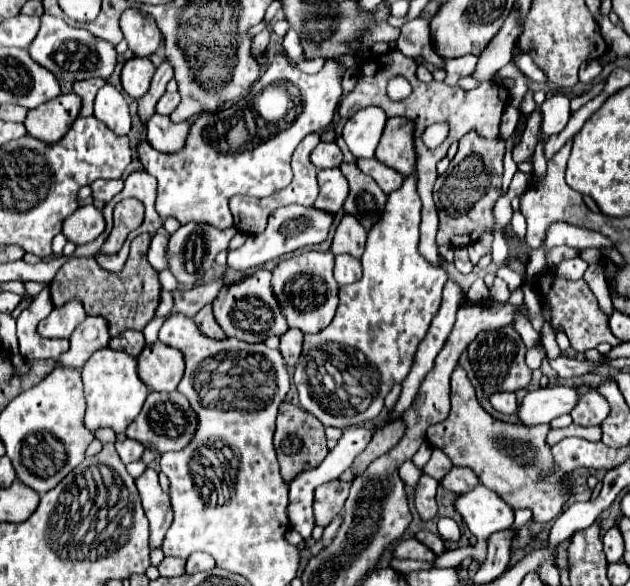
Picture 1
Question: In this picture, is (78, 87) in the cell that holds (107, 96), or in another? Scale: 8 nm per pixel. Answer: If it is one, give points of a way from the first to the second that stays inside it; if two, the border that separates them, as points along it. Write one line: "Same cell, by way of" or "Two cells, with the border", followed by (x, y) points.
Two cells, with the border (94, 115), (94, 101), (97, 92), (106, 83)

